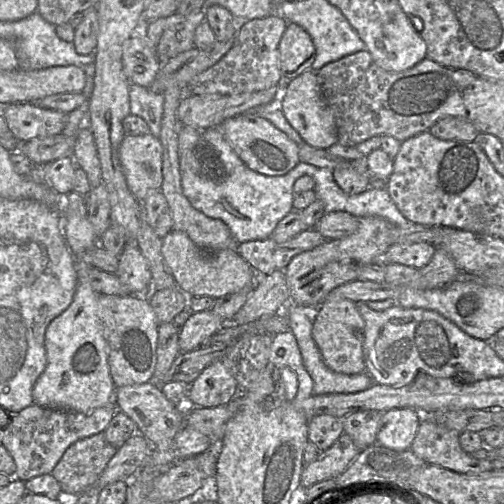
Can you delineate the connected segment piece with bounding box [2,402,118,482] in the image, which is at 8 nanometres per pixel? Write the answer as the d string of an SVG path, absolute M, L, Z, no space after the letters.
M115 402L98 407L88 413L58 408L46 408L33 403L19 413L13 414L13 416L10 416L11 422L3 431L2 445L8 450L15 462L16 470L14 478L25 482L36 476L51 474L66 449L71 444L79 439L103 432L117 411L118 409Z

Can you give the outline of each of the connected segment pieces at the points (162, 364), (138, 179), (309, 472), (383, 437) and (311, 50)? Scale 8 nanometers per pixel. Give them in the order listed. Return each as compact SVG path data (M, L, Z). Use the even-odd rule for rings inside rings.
M173 322L161 323L158 326L157 360L153 380L162 385L163 376L171 367L175 357L180 353L178 345L178 329Z
M151 133L125 135L119 148L119 158L128 188L142 203L162 185L162 144Z
M343 433L327 450L321 451L316 459L304 465L300 485L307 489L326 479L335 479L356 459L360 453L349 435Z
M410 407L387 410L381 416L377 443L395 451L410 449L423 417Z
M288 23L279 43L281 78L292 80L311 69L315 56L315 45L308 32L295 23Z

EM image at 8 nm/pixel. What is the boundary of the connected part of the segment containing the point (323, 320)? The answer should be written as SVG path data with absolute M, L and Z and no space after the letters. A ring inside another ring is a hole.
M325 300L313 313L313 340L324 363L334 372L352 375L366 371L363 353L364 336L365 321L357 304L351 300Z

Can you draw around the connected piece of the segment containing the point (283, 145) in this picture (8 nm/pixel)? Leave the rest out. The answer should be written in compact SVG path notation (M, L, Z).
M242 113L220 124L222 133L242 162L251 170L267 176L281 176L292 170L299 162L299 145L270 121L257 114Z

